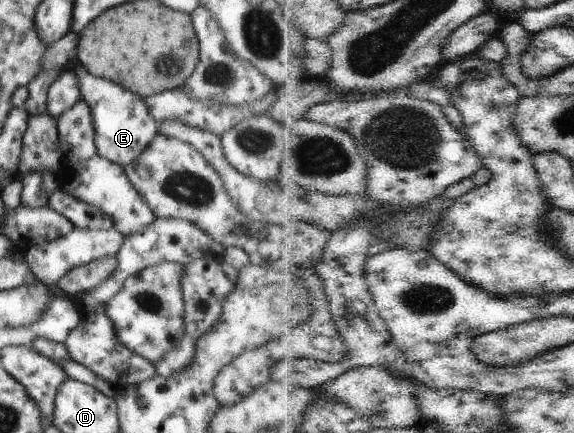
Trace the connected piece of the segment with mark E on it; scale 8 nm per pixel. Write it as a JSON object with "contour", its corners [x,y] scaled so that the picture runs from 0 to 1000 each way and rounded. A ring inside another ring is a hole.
{"contour":[[[129,134],[122,152],[132,169],[139,224],[150,233],[162,261],[166,307],[166,339],[169,358],[209,388],[228,383],[232,374],[261,337],[261,330],[277,307],[275,289],[261,266],[254,236],[226,210],[213,210],[209,196],[195,187],[178,187],[178,178],[164,178],[150,164]]]}

